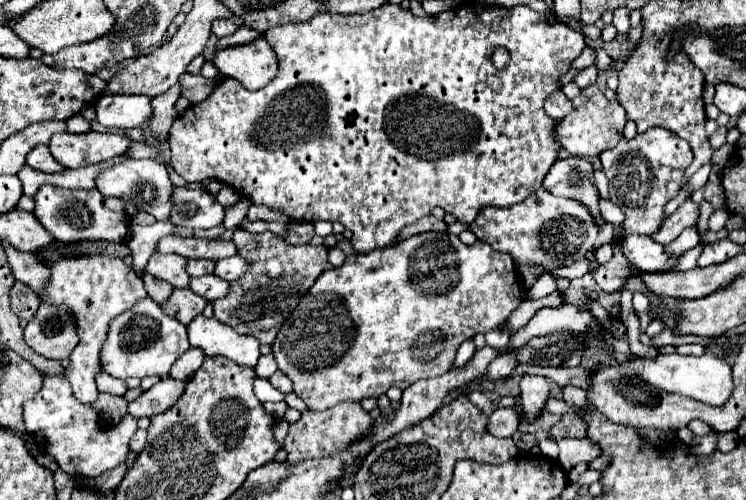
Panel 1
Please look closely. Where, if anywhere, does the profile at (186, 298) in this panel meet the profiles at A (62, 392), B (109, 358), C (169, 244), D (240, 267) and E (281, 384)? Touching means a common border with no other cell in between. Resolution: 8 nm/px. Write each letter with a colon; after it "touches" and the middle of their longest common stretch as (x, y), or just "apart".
A: apart
B: touches (172, 317)
C: apart
D: apart
E: apart

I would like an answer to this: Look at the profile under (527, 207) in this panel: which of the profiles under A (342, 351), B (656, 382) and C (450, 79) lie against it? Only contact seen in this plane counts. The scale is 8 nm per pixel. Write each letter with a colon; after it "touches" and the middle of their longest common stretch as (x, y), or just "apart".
A: touches (500, 251)
B: apart
C: touches (506, 207)

